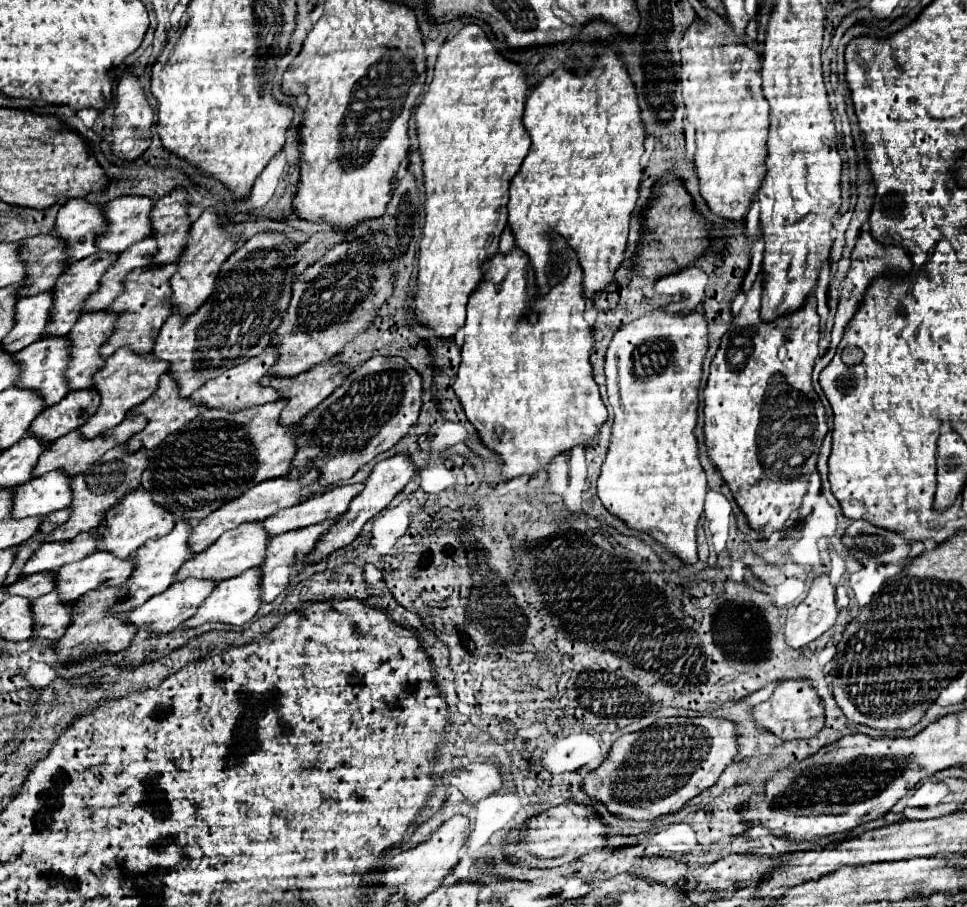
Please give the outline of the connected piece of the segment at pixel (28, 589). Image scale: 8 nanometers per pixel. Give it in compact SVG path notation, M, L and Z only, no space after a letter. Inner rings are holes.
M44 572L44 574L30 574L28 578L18 578L14 584L10 584L10 586L6 586L6 592L10 594L10 596L28 596L30 600L34 600L34 598L40 598L40 596L44 596L44 594L48 594L48 592L52 592L52 574L48 574L48 572Z

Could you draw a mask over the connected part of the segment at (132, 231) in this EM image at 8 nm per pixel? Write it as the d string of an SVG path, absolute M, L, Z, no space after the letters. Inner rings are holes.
M120 196L104 206L108 230L98 236L98 250L122 252L128 246L148 238L152 234L152 212L154 200L148 196Z

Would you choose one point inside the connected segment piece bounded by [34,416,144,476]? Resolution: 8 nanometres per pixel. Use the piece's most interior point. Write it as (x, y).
(73, 452)

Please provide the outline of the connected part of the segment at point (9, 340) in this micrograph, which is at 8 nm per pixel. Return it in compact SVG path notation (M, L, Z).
M54 290L36 294L32 298L20 298L16 304L16 326L12 328L12 334L4 338L4 350L18 352L24 346L40 340L48 328L48 322L52 322L52 306Z

